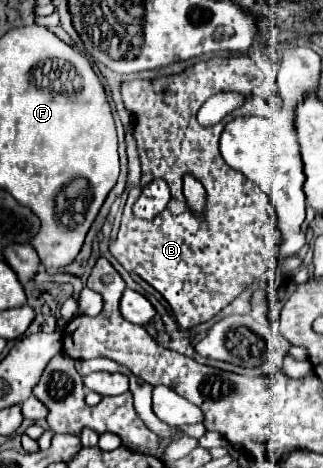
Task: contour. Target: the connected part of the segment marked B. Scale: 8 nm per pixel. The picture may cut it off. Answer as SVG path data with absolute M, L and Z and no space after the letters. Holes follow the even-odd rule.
M255 43L249 54L209 52L189 60L173 62L163 68L153 68L153 80L129 80L121 84L123 104L131 112L133 124L135 124L133 138L137 142L137 152L141 160L141 180L139 180L139 186L129 192L119 234L117 234L117 240L109 244L109 252L117 258L117 262L127 272L141 276L167 300L167 304L175 314L179 330L183 332L215 318L227 304L231 304L241 292L251 287L255 280L261 280L261 276L269 268L275 268L279 228L277 228L277 216L273 210L273 200L271 196L267 196L263 188L247 180L241 172L227 166L227 162L221 158L221 152L219 152L219 136L225 124L235 116L255 118L255 126L259 124L259 116L265 116L264 112L267 112L266 91L278 89L276 78L279 62L279 48L267 48L264 43ZM221 92L243 92L243 105L233 110L229 116L225 116L219 124L211 128L203 128L197 122L197 110L203 106L207 98ZM185 174L193 174L207 192L205 216L195 216L191 210L187 210L187 202L183 196ZM155 178L163 178L169 184L171 200L169 200L169 206L159 216L155 216L153 220L141 220L133 214L133 204L139 198L143 184L149 184Z

